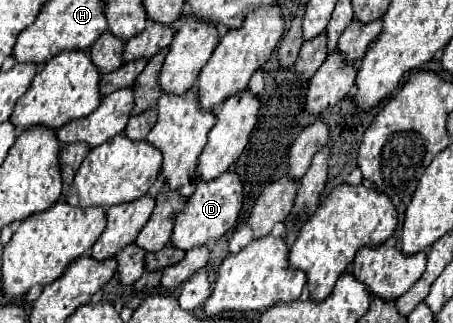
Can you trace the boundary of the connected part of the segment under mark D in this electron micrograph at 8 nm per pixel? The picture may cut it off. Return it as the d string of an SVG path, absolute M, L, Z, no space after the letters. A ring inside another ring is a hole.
M228 170L224 172L224 176L218 176L210 182L198 180L196 192L190 196L188 206L174 220L172 244L182 250L192 250L196 246L204 246L210 240L218 240L236 224L242 210L242 202L244 202L244 186L236 172Z

